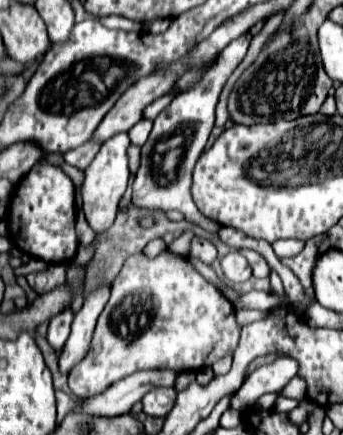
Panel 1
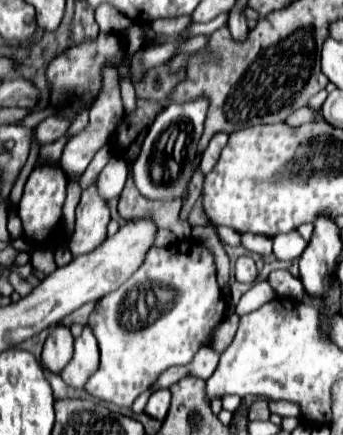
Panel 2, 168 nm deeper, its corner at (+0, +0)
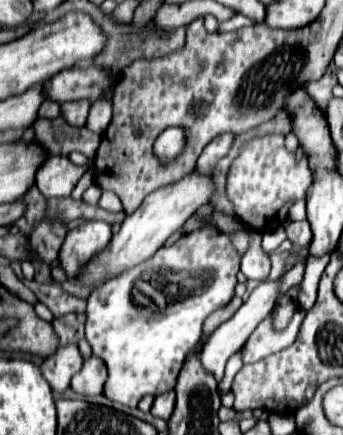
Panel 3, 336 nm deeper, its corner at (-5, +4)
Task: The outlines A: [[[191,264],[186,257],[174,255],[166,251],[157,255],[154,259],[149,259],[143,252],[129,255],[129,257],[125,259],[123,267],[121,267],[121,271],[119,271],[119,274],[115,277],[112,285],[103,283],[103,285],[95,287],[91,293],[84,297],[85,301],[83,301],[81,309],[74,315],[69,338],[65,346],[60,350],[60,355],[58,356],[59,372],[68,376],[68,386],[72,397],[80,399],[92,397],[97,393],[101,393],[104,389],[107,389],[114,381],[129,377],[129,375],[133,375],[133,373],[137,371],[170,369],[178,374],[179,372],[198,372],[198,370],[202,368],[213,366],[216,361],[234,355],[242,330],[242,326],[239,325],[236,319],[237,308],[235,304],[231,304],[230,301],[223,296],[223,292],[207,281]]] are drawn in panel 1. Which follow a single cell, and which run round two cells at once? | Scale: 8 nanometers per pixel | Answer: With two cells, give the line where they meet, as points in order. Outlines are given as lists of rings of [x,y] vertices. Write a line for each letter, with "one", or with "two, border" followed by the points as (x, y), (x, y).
A: two, border (112, 285), (108, 301), (102, 308), (95, 323), (88, 350), (68, 371), (68, 375)

